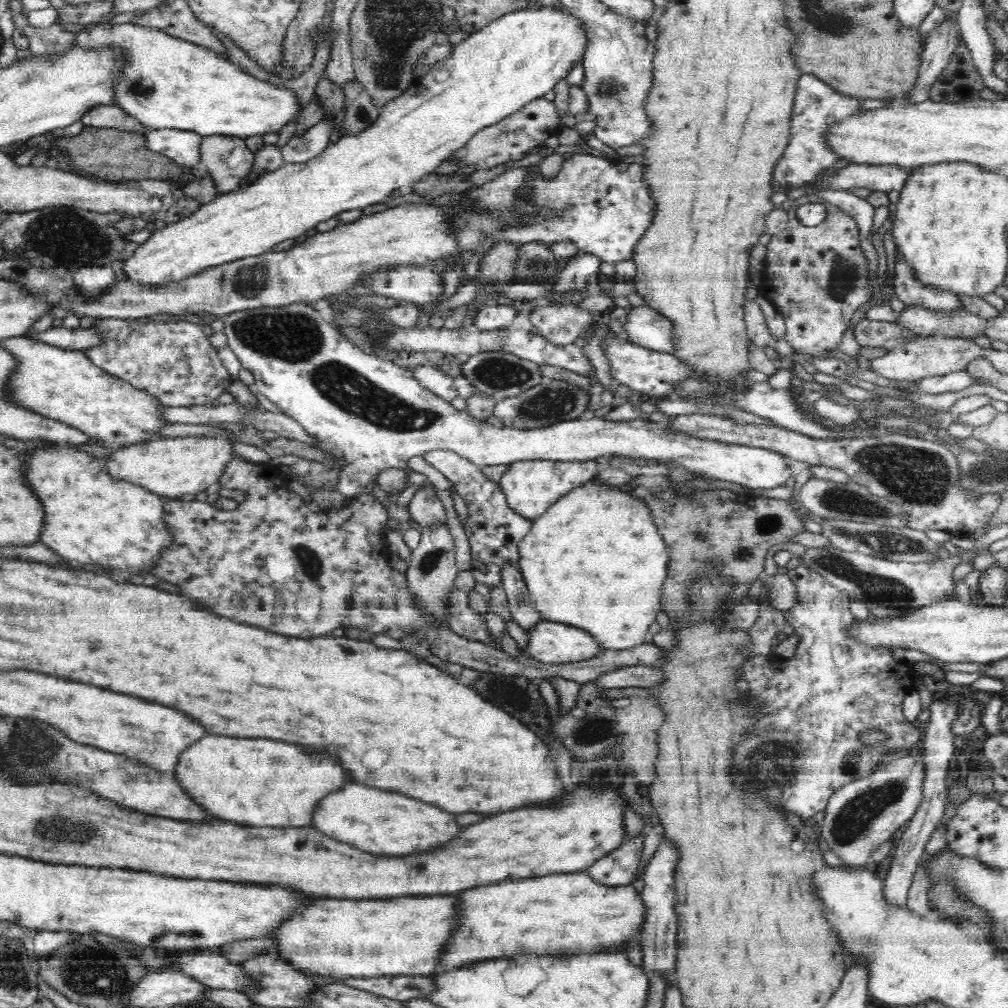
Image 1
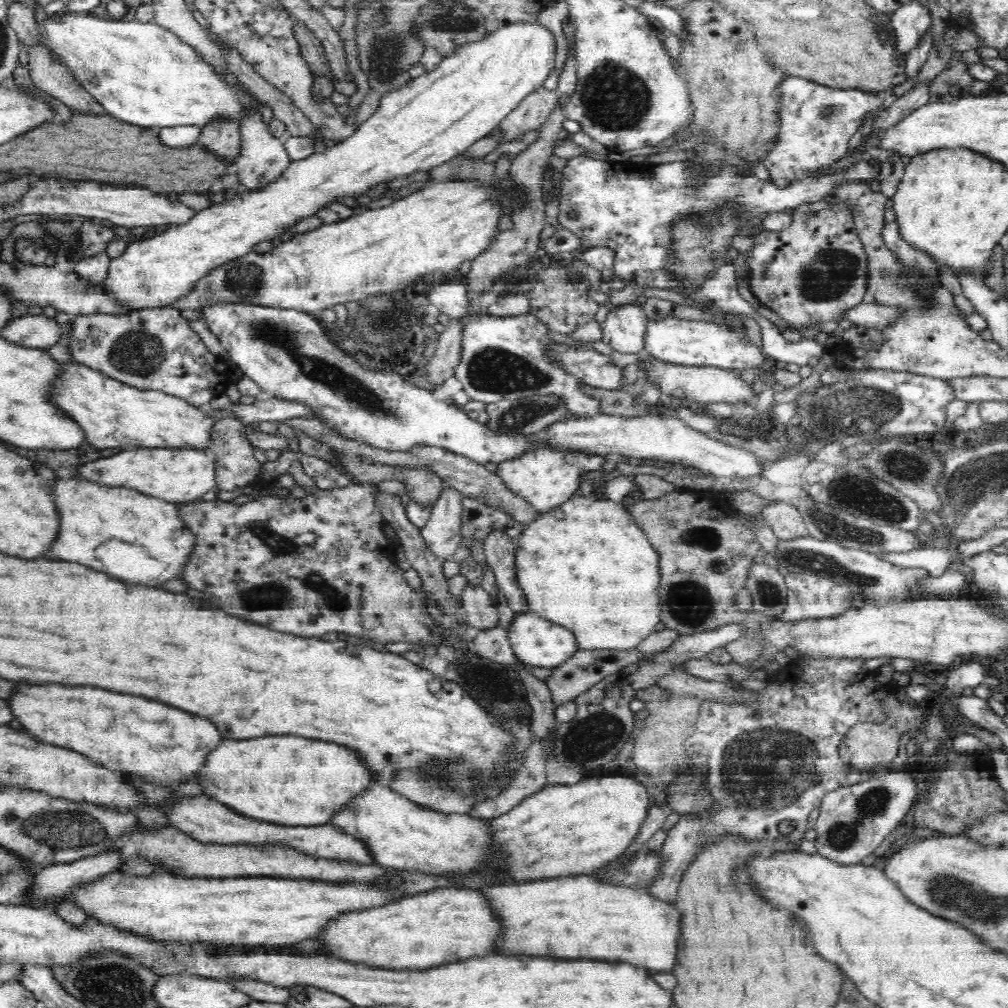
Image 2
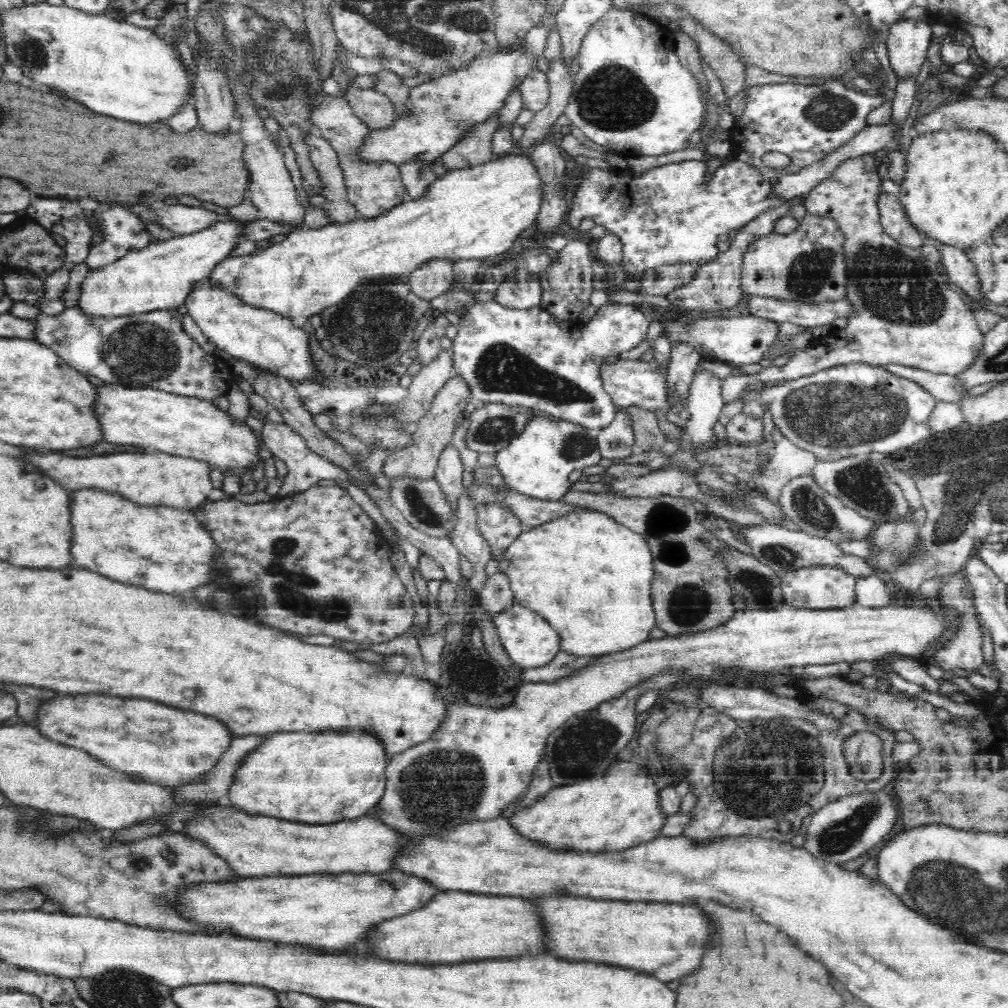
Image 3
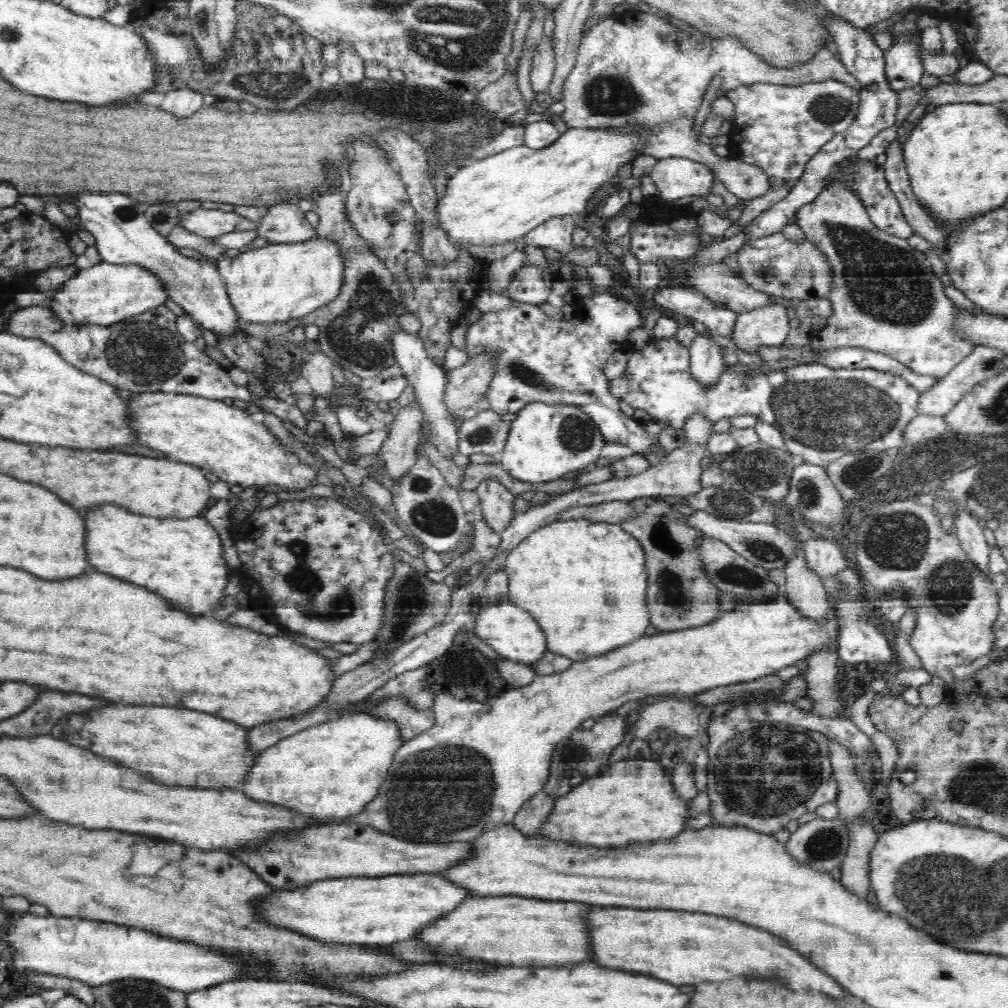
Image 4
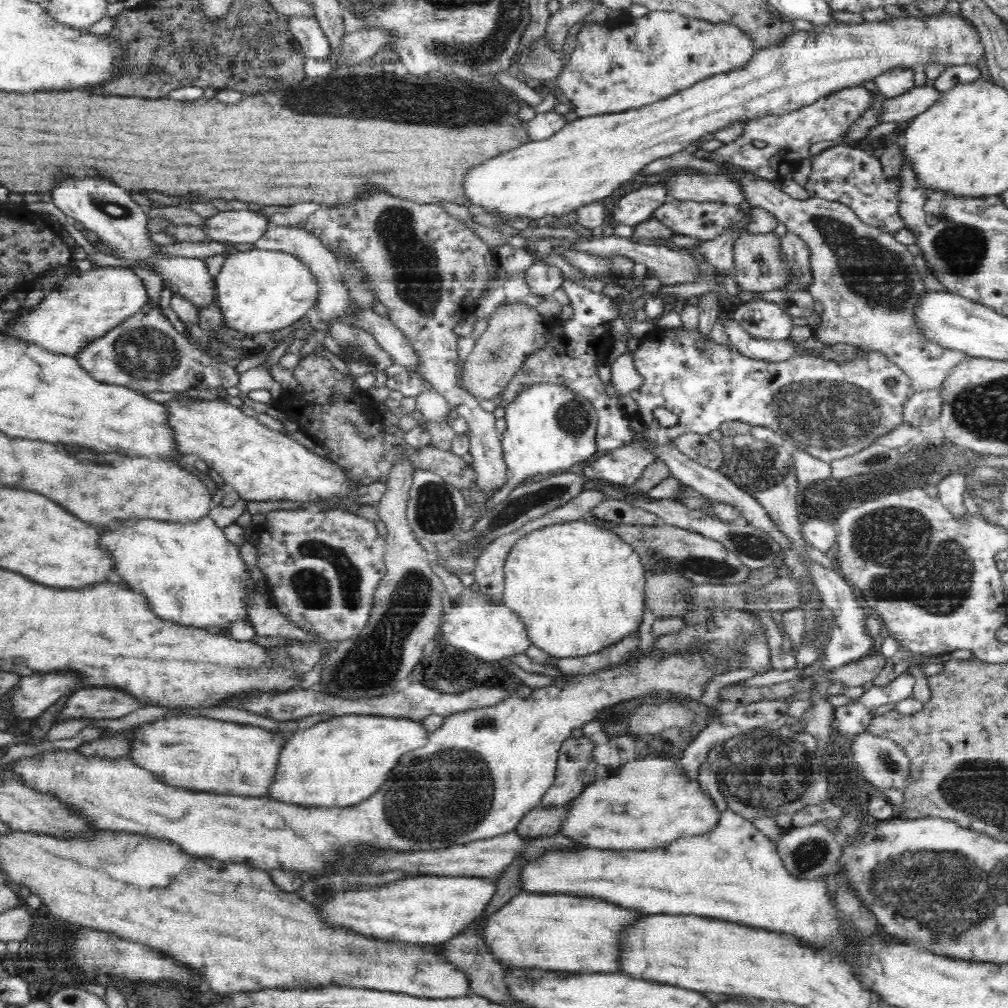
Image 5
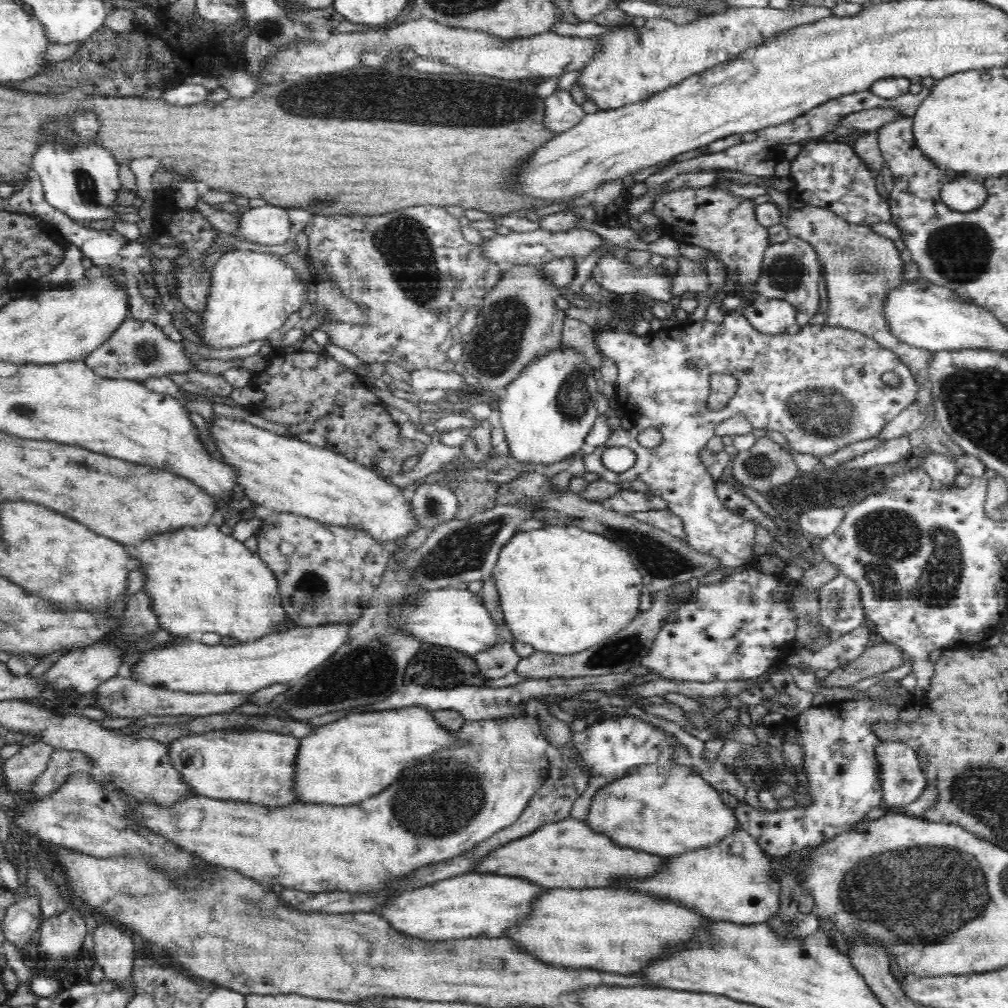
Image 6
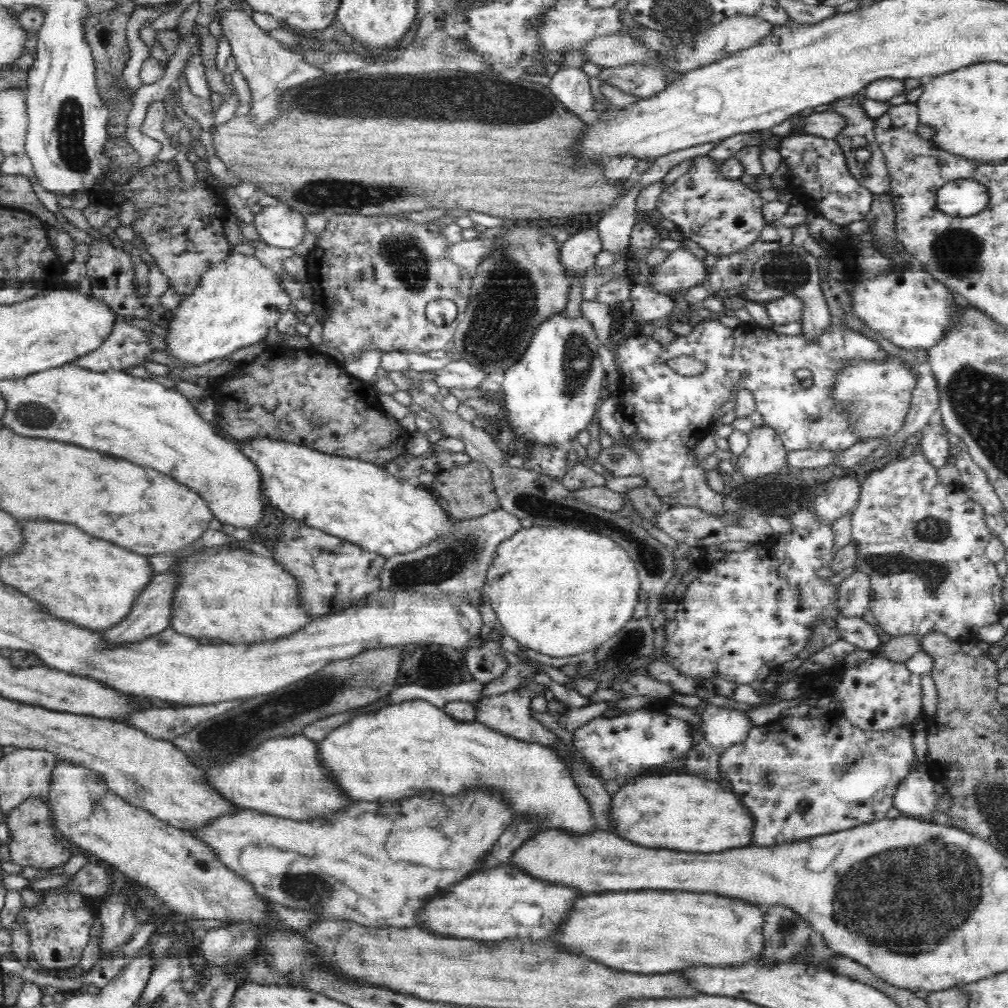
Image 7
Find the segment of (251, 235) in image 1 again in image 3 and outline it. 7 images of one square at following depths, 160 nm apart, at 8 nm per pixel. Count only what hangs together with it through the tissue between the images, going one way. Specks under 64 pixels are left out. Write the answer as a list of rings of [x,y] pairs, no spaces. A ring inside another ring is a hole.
[[[520,44],[520,46],[514,46],[514,48],[510,48],[510,50],[502,50],[502,52],[488,53],[487,56],[474,56],[472,60],[468,61],[466,65],[463,65],[461,68],[452,69],[451,72],[443,73],[442,76],[438,76],[435,80],[430,80],[426,83],[422,83],[422,86],[412,87],[412,92],[409,92],[410,100],[412,100],[412,106],[410,106],[410,110],[412,110],[412,116],[416,116],[416,118],[398,118],[398,120],[394,120],[394,124],[388,125],[387,128],[374,129],[372,128],[370,132],[368,132],[367,139],[363,142],[362,146],[356,150],[356,158],[360,160],[360,156],[362,158],[366,158],[366,160],[376,160],[376,163],[364,163],[364,164],[393,164],[394,167],[401,167],[402,164],[406,163],[414,163],[414,162],[422,162],[422,160],[434,160],[434,158],[438,158],[438,156],[443,156],[446,152],[450,152],[452,148],[454,148],[454,144],[458,144],[461,140],[465,139],[465,132],[469,131],[470,127],[477,126],[478,123],[484,123],[486,119],[489,118],[492,112],[496,110],[496,108],[502,108],[504,106],[504,100],[506,100],[506,96],[510,94],[510,90],[514,88],[514,84],[520,84],[520,80],[525,78],[526,75],[529,75],[530,71],[533,71],[536,66],[534,64],[534,58],[526,52],[526,48]],[[231,218],[230,221],[218,221],[214,222],[214,224],[210,224],[208,228],[204,228],[202,232],[194,232],[190,234],[182,234],[175,235],[168,240],[155,240],[151,244],[148,244],[146,248],[135,249],[134,252],[128,252],[126,256],[122,256],[122,258],[118,258],[112,262],[112,264],[106,265],[102,268],[89,269],[88,274],[82,284],[82,289],[80,290],[80,297],[78,298],[77,307],[81,309],[82,312],[85,312],[88,316],[126,316],[126,315],[136,315],[142,314],[145,312],[162,310],[162,309],[170,309],[174,307],[180,306],[180,304],[185,304],[185,300],[187,296],[194,292],[196,287],[206,278],[209,278],[210,271],[213,270],[214,267],[217,266],[221,260],[224,260],[226,257],[229,257],[233,250],[236,249],[236,246],[240,244],[243,240],[243,230],[247,224],[252,224],[252,222],[242,222]]]

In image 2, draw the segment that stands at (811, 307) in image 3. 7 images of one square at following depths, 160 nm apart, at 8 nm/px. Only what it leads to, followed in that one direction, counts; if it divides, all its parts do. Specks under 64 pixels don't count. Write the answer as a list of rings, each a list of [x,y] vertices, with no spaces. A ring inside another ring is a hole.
[[[866,299],[852,310],[846,311],[842,320],[850,320],[854,325],[857,324],[863,328],[883,329],[893,323],[902,313],[901,308],[879,305]]]

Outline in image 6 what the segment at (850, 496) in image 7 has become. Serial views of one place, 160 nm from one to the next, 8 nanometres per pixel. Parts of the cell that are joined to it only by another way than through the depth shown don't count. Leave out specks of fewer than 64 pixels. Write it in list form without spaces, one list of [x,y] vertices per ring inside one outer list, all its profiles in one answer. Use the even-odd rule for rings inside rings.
[[[842,507],[813,508],[799,515],[800,530],[816,537],[828,536],[840,526],[845,516]]]

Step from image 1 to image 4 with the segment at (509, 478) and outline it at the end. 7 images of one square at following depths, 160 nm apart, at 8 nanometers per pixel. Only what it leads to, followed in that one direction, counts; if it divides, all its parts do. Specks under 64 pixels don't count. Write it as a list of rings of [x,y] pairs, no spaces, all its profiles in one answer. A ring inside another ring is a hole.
[[[532,403],[520,409],[511,424],[498,461],[524,483],[552,483],[560,476],[595,463],[605,445],[596,424],[578,407],[562,403]]]

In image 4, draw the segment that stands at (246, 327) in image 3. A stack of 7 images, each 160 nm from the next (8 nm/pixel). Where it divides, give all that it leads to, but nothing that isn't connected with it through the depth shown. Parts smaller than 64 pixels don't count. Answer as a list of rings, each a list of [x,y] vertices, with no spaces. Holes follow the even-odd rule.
[[[79,192],[72,195],[80,217],[80,229],[93,234],[101,260],[112,264],[140,264],[161,278],[169,298],[204,328],[216,334],[230,334],[238,328],[238,315],[230,302],[226,284],[215,264],[186,257],[150,226],[145,213],[149,204],[140,204],[124,193]]]

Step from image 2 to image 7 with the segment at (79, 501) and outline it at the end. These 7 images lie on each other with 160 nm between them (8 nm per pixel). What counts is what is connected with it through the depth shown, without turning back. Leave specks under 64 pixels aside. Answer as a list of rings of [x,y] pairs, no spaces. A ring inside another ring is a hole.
[[[226,546],[220,552],[212,550],[190,556],[178,568],[182,572],[182,584],[178,580],[171,601],[171,627],[179,634],[254,645],[291,636],[314,620],[298,606],[294,576],[274,559]]]

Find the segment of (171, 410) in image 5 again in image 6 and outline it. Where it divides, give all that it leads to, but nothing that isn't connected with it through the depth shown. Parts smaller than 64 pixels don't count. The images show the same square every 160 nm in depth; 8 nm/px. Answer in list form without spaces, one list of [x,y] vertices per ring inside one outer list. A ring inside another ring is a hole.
[[[224,416],[224,418],[218,418],[212,426],[212,438],[218,442],[218,450],[220,454],[224,456],[224,461],[230,464],[230,467],[234,467],[234,472],[238,475],[236,478],[236,486],[244,491],[244,494],[248,496],[252,503],[258,505],[266,506],[275,512],[290,512],[298,514],[300,516],[307,516],[312,520],[320,520],[322,524],[334,524],[334,525],[345,525],[346,528],[356,528],[361,529],[364,532],[368,532],[370,536],[374,537],[380,544],[384,542],[398,541],[400,537],[407,537],[408,534],[414,532],[414,526],[416,526],[416,515],[414,515],[414,507],[412,507],[411,501],[408,501],[404,497],[403,489],[390,483],[385,477],[380,477],[376,472],[367,469],[360,463],[352,461],[352,459],[346,459],[345,456],[339,455],[334,451],[317,447],[306,442],[302,442],[300,438],[285,437],[284,435],[278,435],[274,432],[269,432],[268,430],[263,430],[262,428],[257,428],[248,424],[244,421],[236,420],[232,416]]]

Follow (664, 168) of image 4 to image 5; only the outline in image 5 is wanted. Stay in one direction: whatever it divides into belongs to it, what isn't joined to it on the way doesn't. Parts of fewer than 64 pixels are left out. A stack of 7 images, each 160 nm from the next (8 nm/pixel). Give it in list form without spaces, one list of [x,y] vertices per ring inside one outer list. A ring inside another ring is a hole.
[[[676,174],[668,180],[668,188],[670,194],[678,198],[678,201],[720,203],[726,204],[727,207],[746,201],[743,188],[726,175]]]

